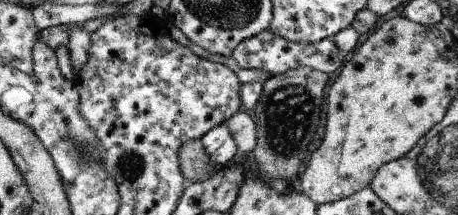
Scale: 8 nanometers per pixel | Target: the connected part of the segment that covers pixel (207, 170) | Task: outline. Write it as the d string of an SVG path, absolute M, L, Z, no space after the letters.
M194 139L185 144L180 151L182 173L191 183L206 181L218 169L210 161L205 147L202 147L203 143L201 139Z

